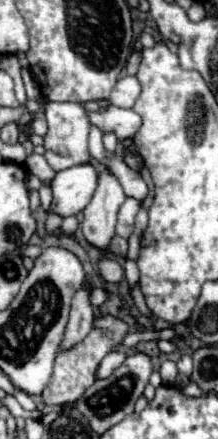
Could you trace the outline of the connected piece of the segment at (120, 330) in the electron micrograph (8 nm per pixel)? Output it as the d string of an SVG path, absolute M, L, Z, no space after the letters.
M107 314L107 316L97 316L95 322L93 322L93 330L87 334L85 340L81 340L79 344L75 344L73 348L69 350L63 350L63 352L57 352L57 358L55 358L55 368L53 368L53 376L51 376L51 382L47 384L45 392L43 392L43 400L45 404L51 404L51 406L63 406L63 404L73 404L97 378L97 370L99 370L99 364L101 360L113 352L115 348L119 348L125 340L129 332L129 326Z

